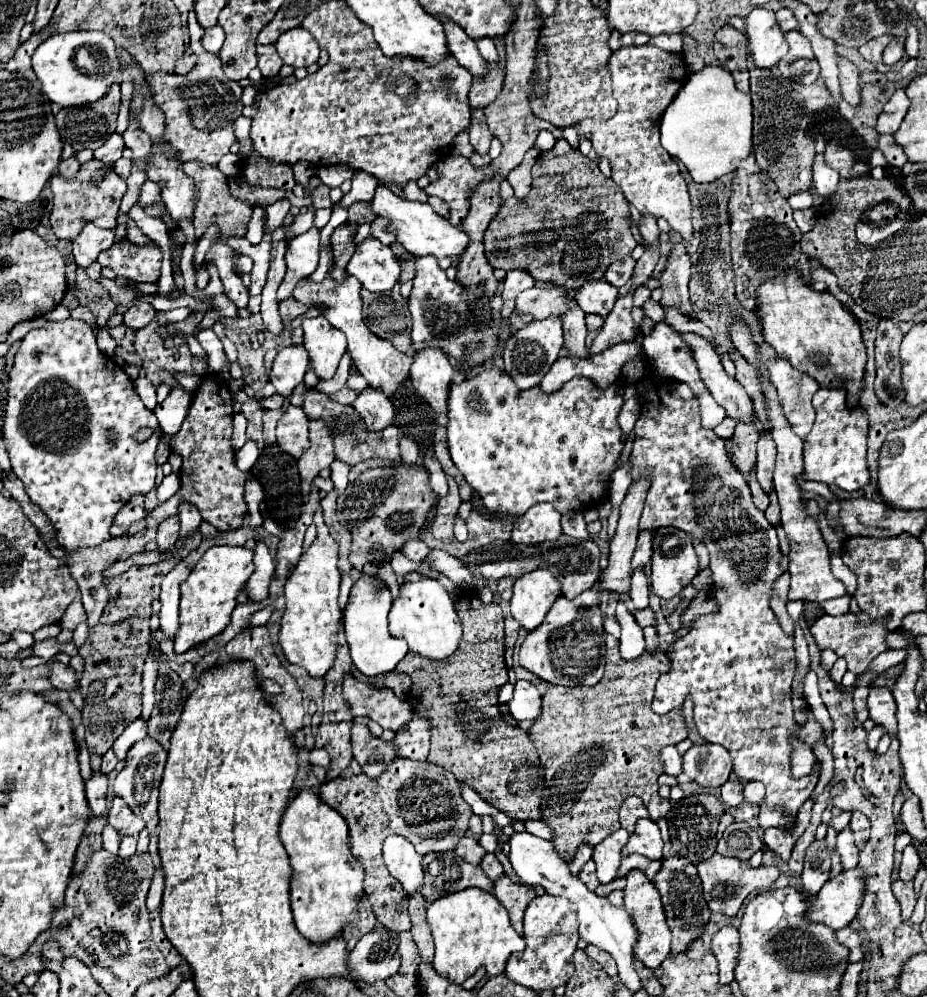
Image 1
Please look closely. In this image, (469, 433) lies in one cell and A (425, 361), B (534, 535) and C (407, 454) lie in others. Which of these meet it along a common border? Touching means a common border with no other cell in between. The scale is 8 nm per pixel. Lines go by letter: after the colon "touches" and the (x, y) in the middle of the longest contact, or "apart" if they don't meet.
A: touches (447, 404)
B: touches (541, 502)
C: apart

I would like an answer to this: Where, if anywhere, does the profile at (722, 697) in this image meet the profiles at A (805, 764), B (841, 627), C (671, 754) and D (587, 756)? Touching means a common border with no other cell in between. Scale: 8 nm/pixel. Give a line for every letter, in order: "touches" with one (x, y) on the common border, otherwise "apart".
A: touches (790, 756)
B: apart
C: apart
D: touches (655, 687)

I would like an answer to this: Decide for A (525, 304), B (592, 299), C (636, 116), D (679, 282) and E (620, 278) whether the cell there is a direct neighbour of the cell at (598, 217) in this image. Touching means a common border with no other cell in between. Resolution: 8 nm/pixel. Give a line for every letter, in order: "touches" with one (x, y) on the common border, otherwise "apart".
A: touches (562, 287)
B: touches (586, 282)
C: touches (620, 191)
D: apart
E: touches (612, 262)

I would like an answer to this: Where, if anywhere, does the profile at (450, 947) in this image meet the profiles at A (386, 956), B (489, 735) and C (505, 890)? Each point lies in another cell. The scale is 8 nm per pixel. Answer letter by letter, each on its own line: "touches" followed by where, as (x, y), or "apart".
A: apart
B: apart
C: touches (508, 914)

